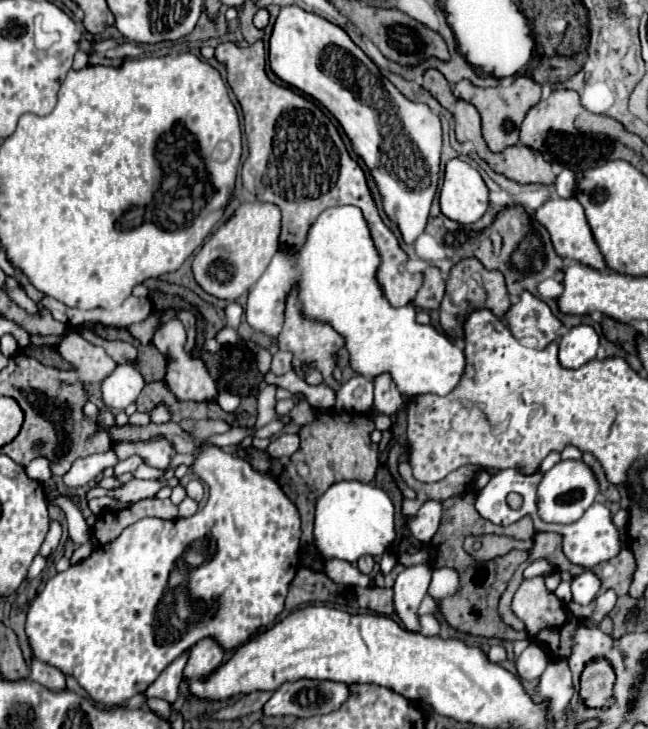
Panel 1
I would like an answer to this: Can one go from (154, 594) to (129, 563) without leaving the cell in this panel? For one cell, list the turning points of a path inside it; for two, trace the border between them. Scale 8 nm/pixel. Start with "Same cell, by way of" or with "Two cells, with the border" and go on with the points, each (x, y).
Same cell, by way of (130, 563)

